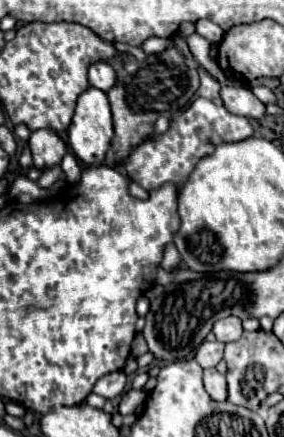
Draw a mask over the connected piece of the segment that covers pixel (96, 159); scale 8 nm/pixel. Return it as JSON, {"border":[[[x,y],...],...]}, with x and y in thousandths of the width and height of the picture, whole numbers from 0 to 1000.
{"border":[[[317,197],[303,211],[289,211],[275,220],[268,256],[261,256],[254,284],[239,293],[239,330],[275,366],[289,366],[303,380],[324,380],[324,375],[359,375],[373,343],[387,339],[394,311],[401,311],[401,293],[394,293],[394,261],[387,261],[380,220],[373,220],[373,211]]]}

